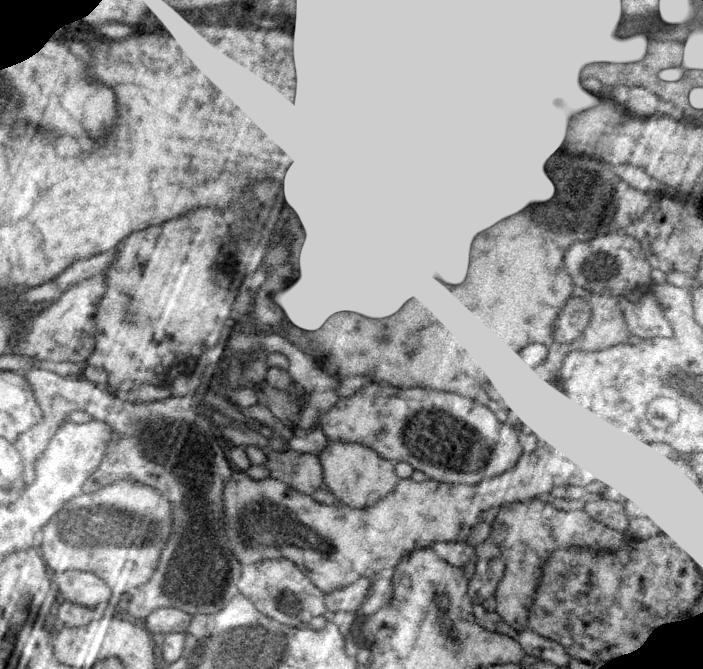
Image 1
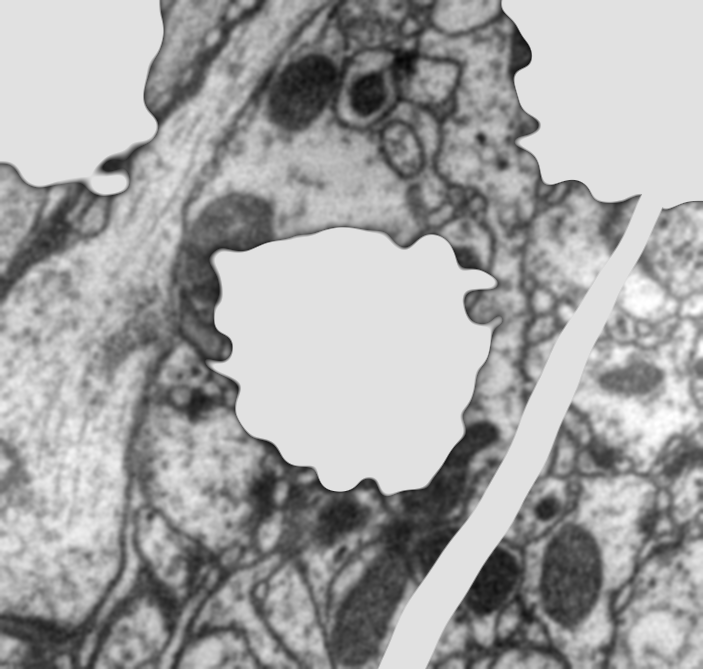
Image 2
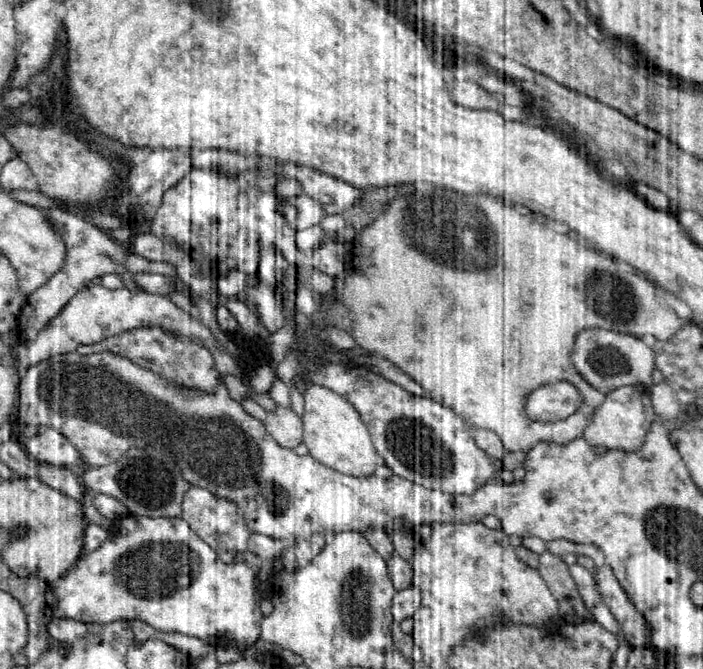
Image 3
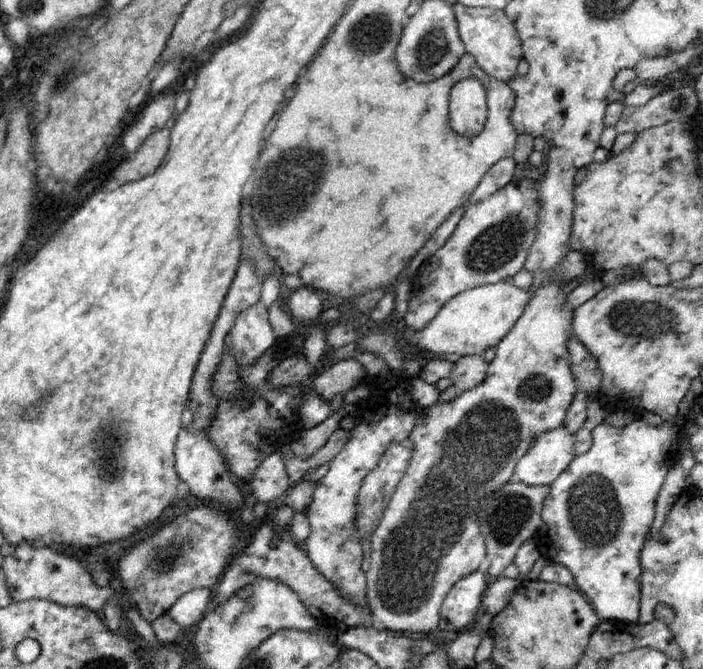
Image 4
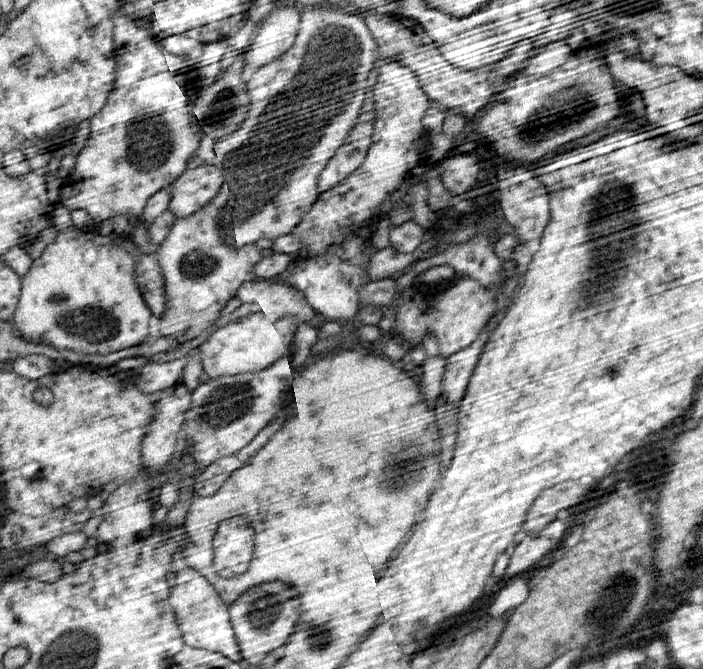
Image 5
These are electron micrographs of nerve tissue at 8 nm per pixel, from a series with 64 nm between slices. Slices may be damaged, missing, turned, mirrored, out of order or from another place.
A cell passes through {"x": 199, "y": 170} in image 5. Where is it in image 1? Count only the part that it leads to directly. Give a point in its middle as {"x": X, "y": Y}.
{"x": 279, "y": 589}

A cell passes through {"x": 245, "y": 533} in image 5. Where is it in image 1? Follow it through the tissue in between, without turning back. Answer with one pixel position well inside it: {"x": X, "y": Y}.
{"x": 568, "y": 327}

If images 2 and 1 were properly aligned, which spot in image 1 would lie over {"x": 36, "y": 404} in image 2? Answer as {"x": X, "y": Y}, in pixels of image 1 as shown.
{"x": 158, "y": 124}

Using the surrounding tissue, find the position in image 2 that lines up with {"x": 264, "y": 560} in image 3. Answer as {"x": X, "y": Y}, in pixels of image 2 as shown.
{"x": 574, "y": 468}

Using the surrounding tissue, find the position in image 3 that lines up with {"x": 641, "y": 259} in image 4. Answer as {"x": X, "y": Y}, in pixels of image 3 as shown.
{"x": 416, "y": 591}

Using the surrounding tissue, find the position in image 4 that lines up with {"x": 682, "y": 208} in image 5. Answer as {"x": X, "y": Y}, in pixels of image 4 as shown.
{"x": 42, "y": 469}

